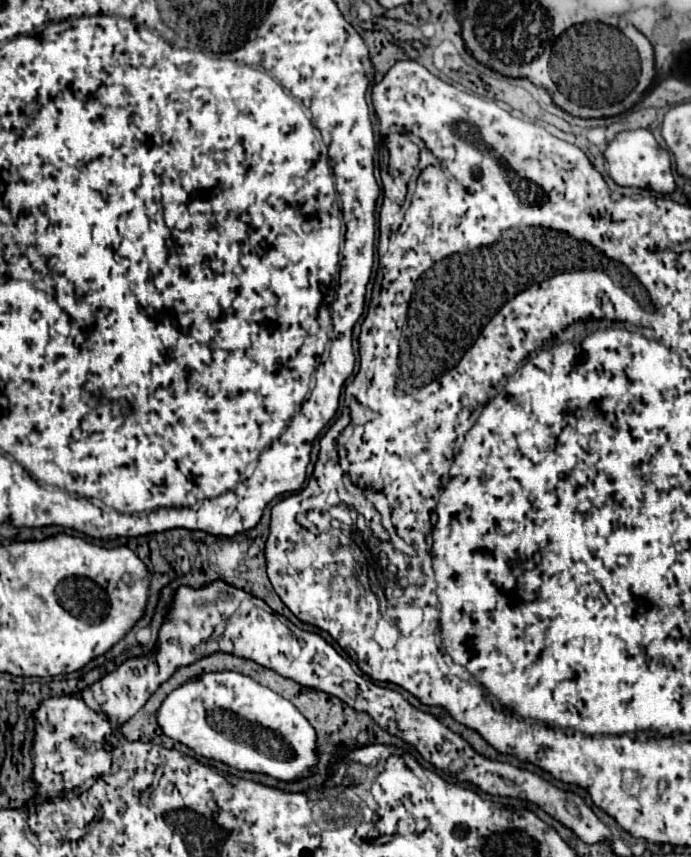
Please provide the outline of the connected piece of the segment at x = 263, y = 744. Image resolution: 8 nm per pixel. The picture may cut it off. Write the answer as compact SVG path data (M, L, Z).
M215 671L185 681L181 687L173 689L165 697L165 701L157 709L157 723L167 737L187 745L197 755L221 761L239 771L257 771L267 773L275 779L295 781L299 777L309 775L311 767L317 763L315 755L317 737L309 721L295 709L291 701L283 699L269 687L259 685L251 677L237 671Z

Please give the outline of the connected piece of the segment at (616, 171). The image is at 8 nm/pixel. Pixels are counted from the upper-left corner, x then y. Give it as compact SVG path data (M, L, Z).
M635 129L635 131L621 131L605 149L605 165L611 179L623 187L643 187L655 193L671 193L675 189L675 181L671 175L669 153L663 149L651 131Z

